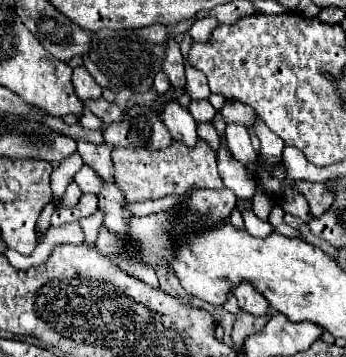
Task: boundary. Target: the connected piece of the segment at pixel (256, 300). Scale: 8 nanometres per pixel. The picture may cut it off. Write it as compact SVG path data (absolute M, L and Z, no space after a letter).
M241 281L241 285L233 289L233 295L237 297L239 307L247 313L265 315L269 311L269 303L265 301L265 297L261 297L261 293L257 293L257 289L253 289L253 285L249 285L249 281Z

